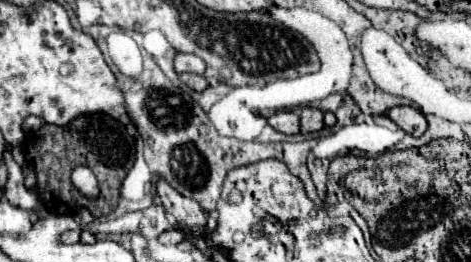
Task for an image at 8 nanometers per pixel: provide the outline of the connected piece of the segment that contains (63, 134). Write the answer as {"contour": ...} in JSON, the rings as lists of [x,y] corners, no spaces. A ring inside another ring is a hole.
{"contour":[[[105,113],[81,115],[65,127],[47,123],[35,131],[25,143],[25,159],[35,167],[37,193],[49,213],[61,215],[63,211],[69,215],[71,211],[87,207],[93,217],[103,217],[119,203],[119,187],[135,163],[135,137],[125,123]],[[77,165],[87,165],[95,173],[101,189],[99,199],[87,199],[73,187],[71,171]]]}

